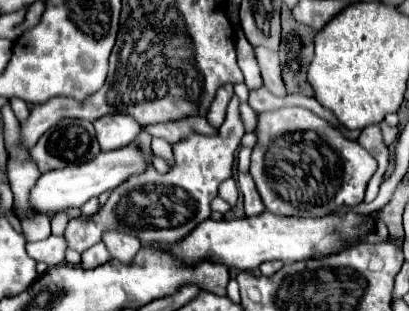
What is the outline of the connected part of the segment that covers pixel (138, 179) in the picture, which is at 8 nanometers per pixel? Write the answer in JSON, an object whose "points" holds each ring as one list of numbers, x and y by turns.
{"points":[[233,96,227,108,225,122,219,126,215,136,191,134,183,141,173,145,176,163,167,174,159,174,153,166,143,174,133,176,127,184,115,188,107,204,93,216,79,216,69,220,65,228,67,248,85,252,93,244,101,242,101,234,107,230,127,232,137,236,143,244,171,246,185,238,197,224,211,216,211,200,217,196,217,188,223,180,231,178,231,168,235,160,235,150,245,134,239,98]]}

